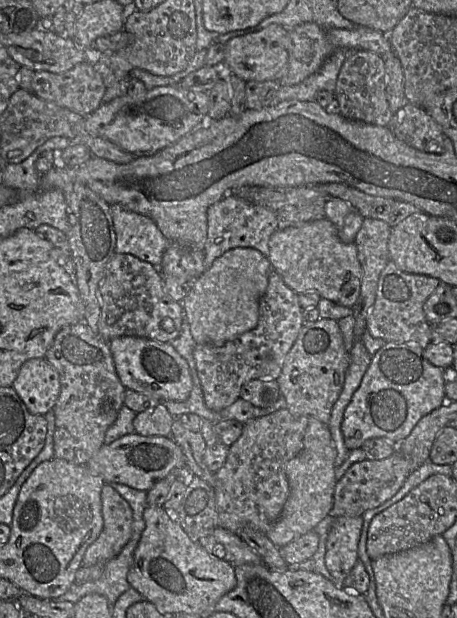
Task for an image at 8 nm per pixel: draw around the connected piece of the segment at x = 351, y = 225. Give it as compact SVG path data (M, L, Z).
M340 199L326 201L325 218L334 224L339 239L345 244L355 242L356 235L364 220L364 217L352 206Z

